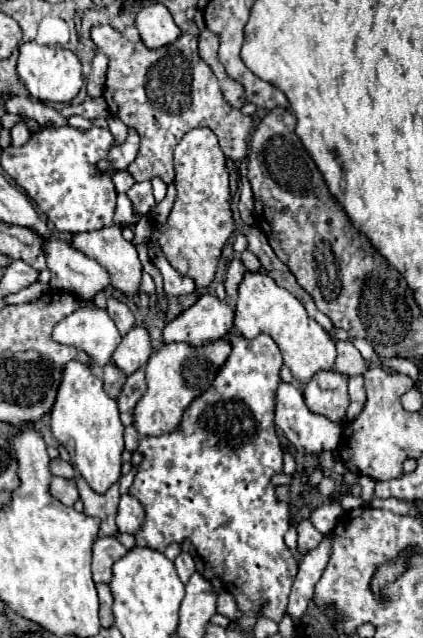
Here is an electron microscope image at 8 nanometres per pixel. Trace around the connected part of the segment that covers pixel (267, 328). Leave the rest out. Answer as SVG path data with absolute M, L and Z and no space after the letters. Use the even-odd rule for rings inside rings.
M245 271L235 303L235 327L247 339L259 333L273 337L279 345L285 365L291 369L293 377L305 385L317 371L333 369L335 365L335 341L325 333L325 329L307 315L305 307L283 287L279 287L269 275L259 271Z

